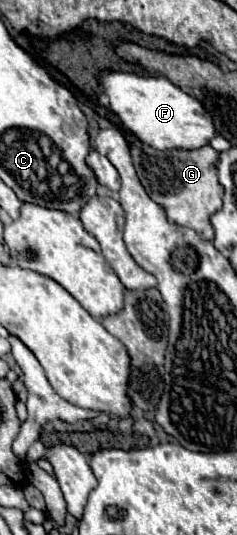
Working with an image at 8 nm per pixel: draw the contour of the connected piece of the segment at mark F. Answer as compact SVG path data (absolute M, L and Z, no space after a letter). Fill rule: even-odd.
M101 71L99 87L109 97L111 111L119 117L123 127L131 131L141 143L155 149L193 149L205 145L215 137L211 115L191 95L183 93L165 77L143 77L123 71Z

